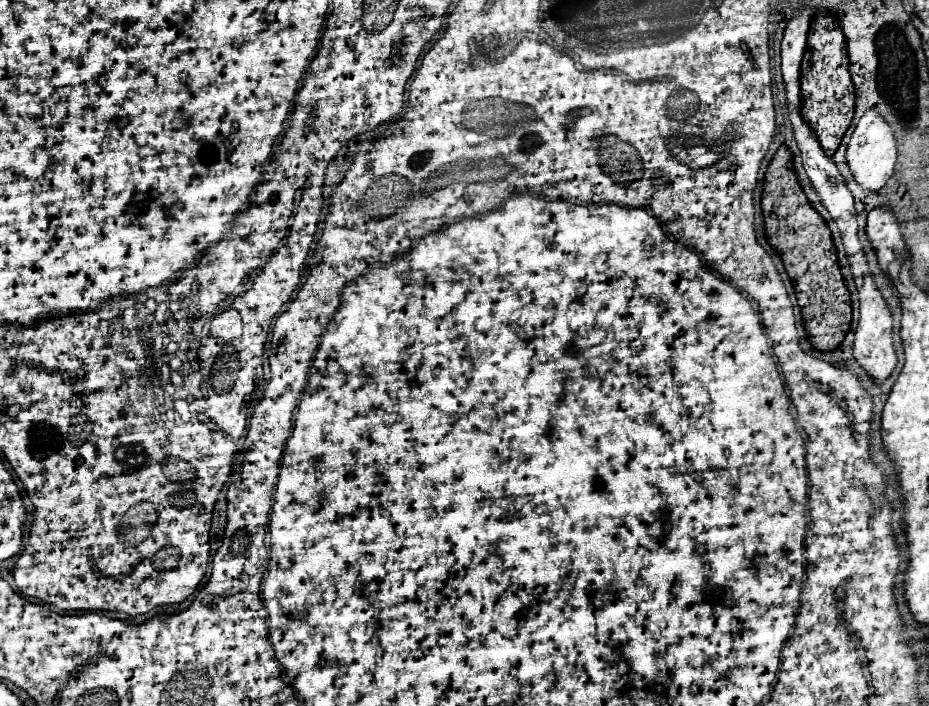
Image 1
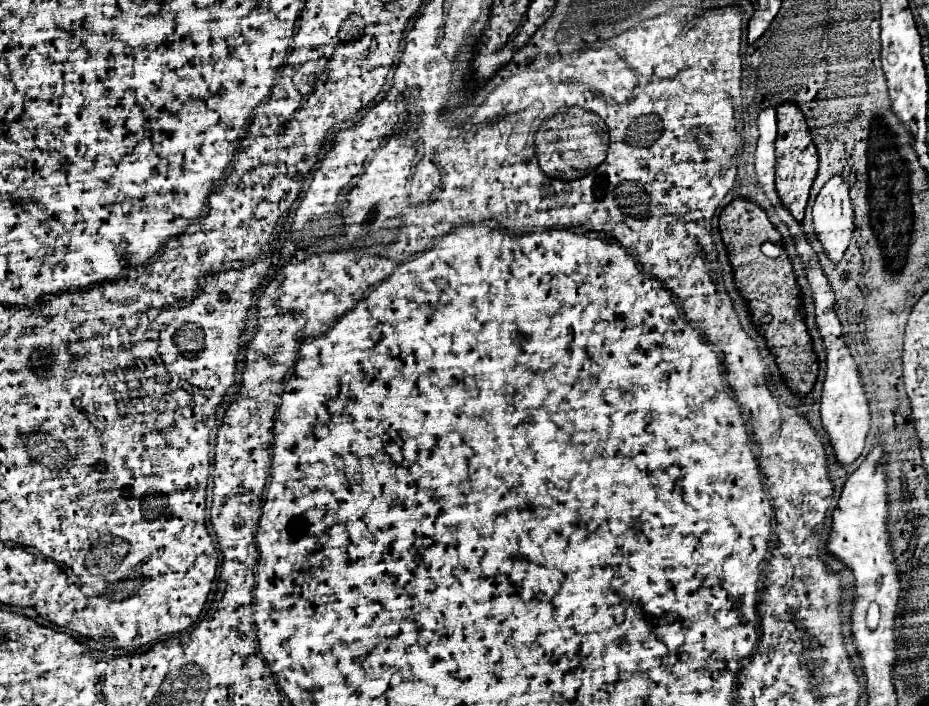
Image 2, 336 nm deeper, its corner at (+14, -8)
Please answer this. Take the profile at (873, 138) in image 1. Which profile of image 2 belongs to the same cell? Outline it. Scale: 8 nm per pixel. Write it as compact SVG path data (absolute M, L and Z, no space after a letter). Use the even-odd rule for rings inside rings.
M834 176L816 196L812 210L814 234L832 262L842 260L854 232L854 214L846 182Z

